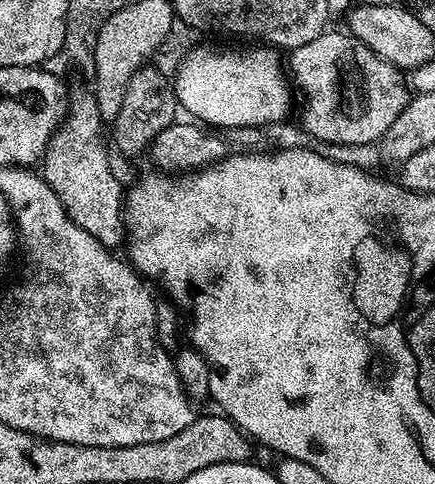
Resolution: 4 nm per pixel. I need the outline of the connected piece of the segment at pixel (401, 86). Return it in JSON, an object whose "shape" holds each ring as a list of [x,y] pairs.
{"shape":[[[326,29],[307,45],[290,50],[287,71],[292,86],[299,92],[301,127],[311,138],[321,143],[334,143],[337,147],[365,147],[368,143],[376,144],[387,133],[387,129],[391,129],[395,117],[399,117],[409,103],[411,88],[398,68],[383,61],[354,35],[341,31]]]}

